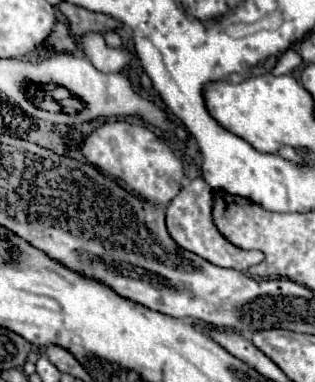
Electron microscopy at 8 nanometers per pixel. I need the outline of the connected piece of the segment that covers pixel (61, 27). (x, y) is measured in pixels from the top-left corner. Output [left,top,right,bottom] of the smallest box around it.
[44,23,76,51]

